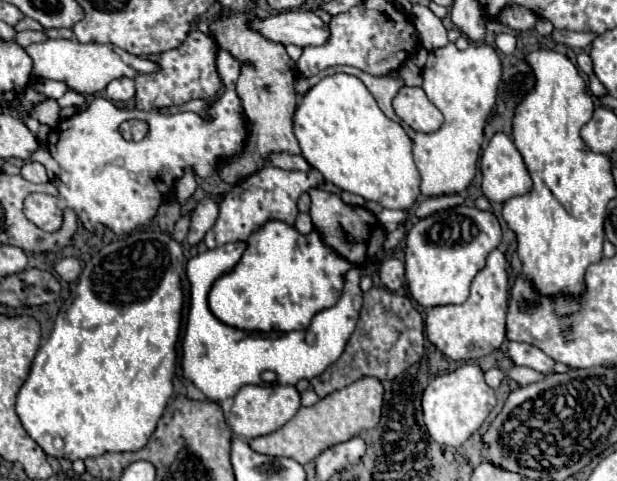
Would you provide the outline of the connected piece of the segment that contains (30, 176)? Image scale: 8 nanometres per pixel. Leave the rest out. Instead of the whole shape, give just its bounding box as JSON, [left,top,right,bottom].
[20,163,48,183]

